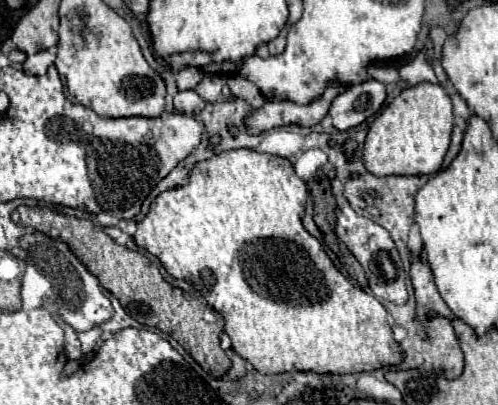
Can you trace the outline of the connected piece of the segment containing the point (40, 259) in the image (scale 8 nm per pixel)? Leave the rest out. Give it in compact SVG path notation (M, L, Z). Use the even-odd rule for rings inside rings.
M29 232L21 240L21 248L27 252L27 258L43 270L43 274L53 278L55 294L57 294L57 306L59 306L59 316L77 332L79 330L89 330L101 322L107 322L113 316L113 308L109 298L101 292L101 286L95 276L87 272L87 268L73 256L69 246L65 242L53 240L45 234L39 232Z

